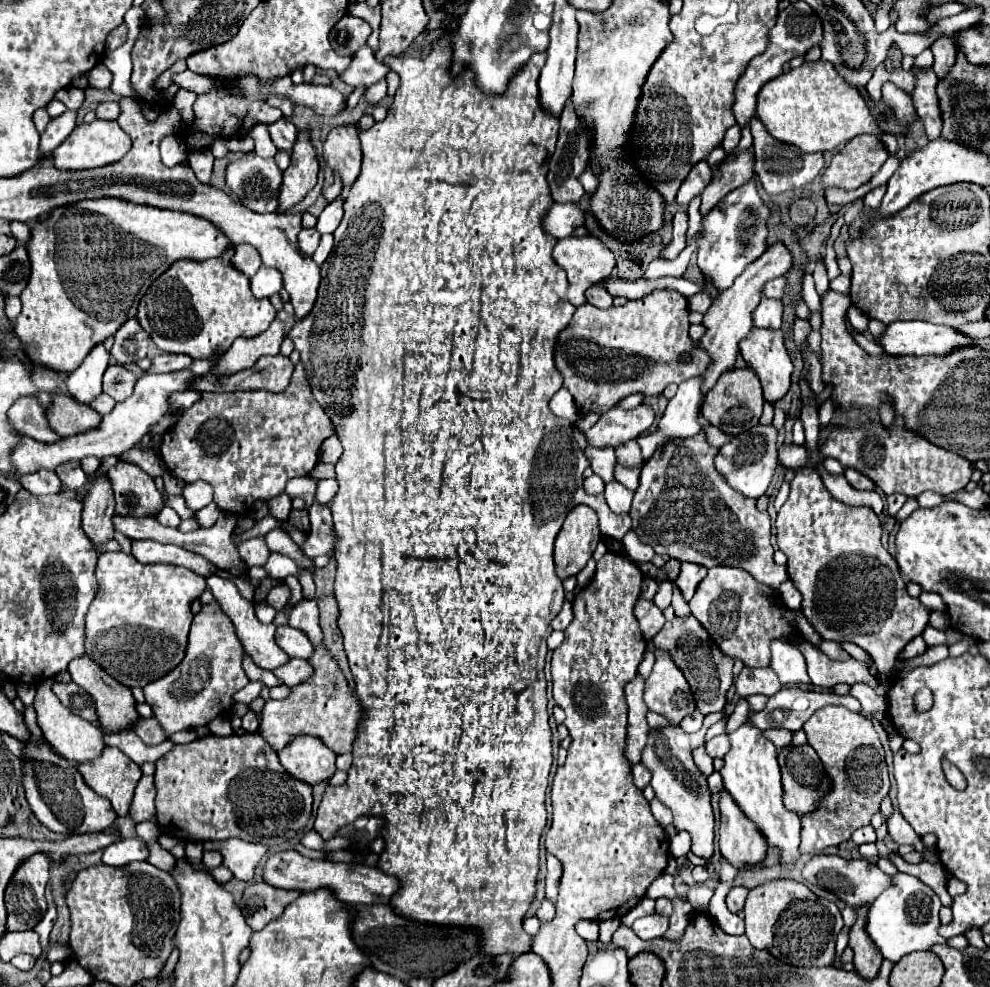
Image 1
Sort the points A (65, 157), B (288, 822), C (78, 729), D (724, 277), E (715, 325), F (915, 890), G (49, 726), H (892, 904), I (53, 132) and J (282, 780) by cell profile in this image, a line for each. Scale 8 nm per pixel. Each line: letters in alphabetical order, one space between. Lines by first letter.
A
B J
C G
D
E
F H
I

